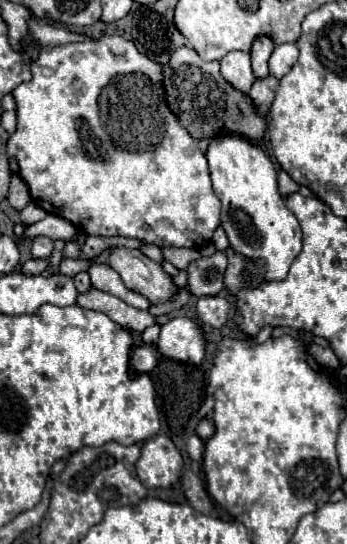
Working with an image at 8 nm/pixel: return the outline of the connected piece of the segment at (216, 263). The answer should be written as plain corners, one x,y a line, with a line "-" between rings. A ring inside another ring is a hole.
217,250
211,256
201,256
187,266
187,288
193,296
215,296
225,288
227,256

